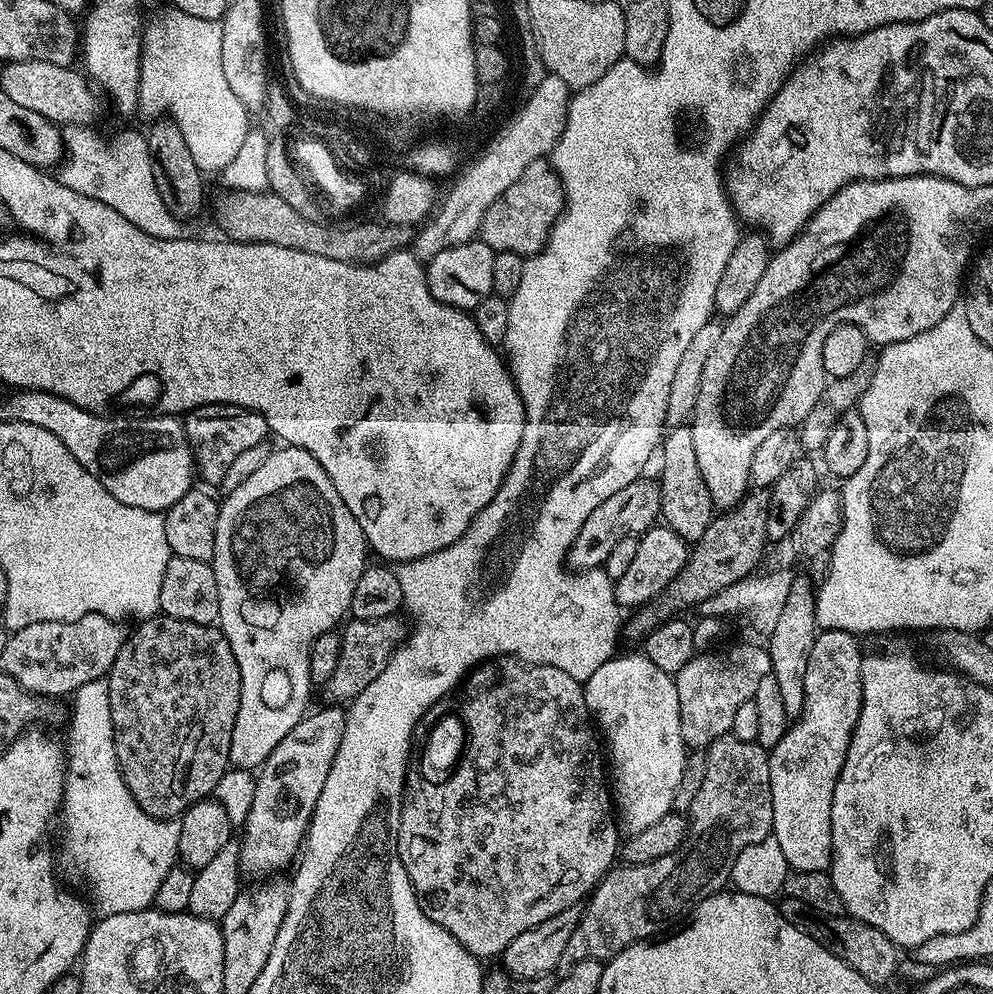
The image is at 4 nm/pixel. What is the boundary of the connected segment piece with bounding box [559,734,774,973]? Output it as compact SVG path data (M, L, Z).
M731 734L719 736L713 744L708 745L706 774L698 794L694 794L694 802L688 807L688 833L682 846L658 858L653 864L624 864L613 867L612 871L603 876L600 883L592 889L592 895L587 897L578 926L574 926L574 934L570 934L566 950L562 950L559 966L561 973L570 971L583 960L613 960L630 945L659 937L667 924L674 923L679 916L687 917L697 904L701 904L707 896L721 891L731 881L731 870L739 852L772 835L774 806L770 798L768 754L769 749L763 748L755 740L742 742Z

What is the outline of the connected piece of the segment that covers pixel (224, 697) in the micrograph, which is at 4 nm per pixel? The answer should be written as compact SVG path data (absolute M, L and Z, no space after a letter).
M163 614L150 616L139 621L136 629L127 633L118 658L114 658L114 666L107 674L108 693L110 694L110 718L114 722L114 750L118 754L118 766L122 770L122 778L134 794L134 802L146 810L146 814L157 818L179 818L186 809L197 800L211 797L215 793L218 782L230 768L230 738L234 734L234 722L238 718L238 706L242 694L242 678L238 674L238 662L234 658L234 650L230 650L230 642L226 642L219 627L198 622L182 622L178 618L170 618Z

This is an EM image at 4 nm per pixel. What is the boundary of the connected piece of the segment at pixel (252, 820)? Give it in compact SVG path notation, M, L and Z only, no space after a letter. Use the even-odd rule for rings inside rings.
M327 707L309 711L298 726L274 746L270 758L258 769L250 814L242 821L244 842L239 845L241 869L260 876L256 878L268 878L271 872L282 871L292 859L292 863L297 859L305 843L308 823L318 806L318 794L322 794L326 774L330 774L330 766L334 766L344 733L345 709Z

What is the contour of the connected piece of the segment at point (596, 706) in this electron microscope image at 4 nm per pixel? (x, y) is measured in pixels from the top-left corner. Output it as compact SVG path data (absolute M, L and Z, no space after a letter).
M617 654L590 674L583 690L589 713L594 717L606 745L606 756L610 761L610 788L618 805L619 823L628 836L633 836L673 811L674 794L678 790L678 782L682 782L682 770L689 758L682 738L675 679L669 673L658 670L658 666L654 666L654 662L643 654Z

